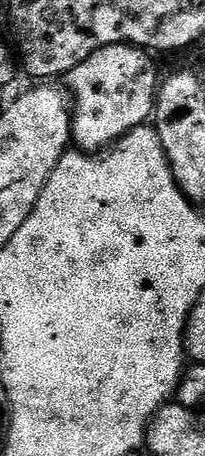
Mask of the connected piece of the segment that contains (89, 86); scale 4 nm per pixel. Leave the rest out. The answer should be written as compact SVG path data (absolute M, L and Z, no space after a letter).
M121 42L100 46L96 52L92 52L92 56L88 56L88 60L84 60L84 64L72 68L72 72L66 74L64 86L72 99L72 142L79 151L105 151L135 126L145 126L151 121L160 73L150 58L153 57L147 51Z

